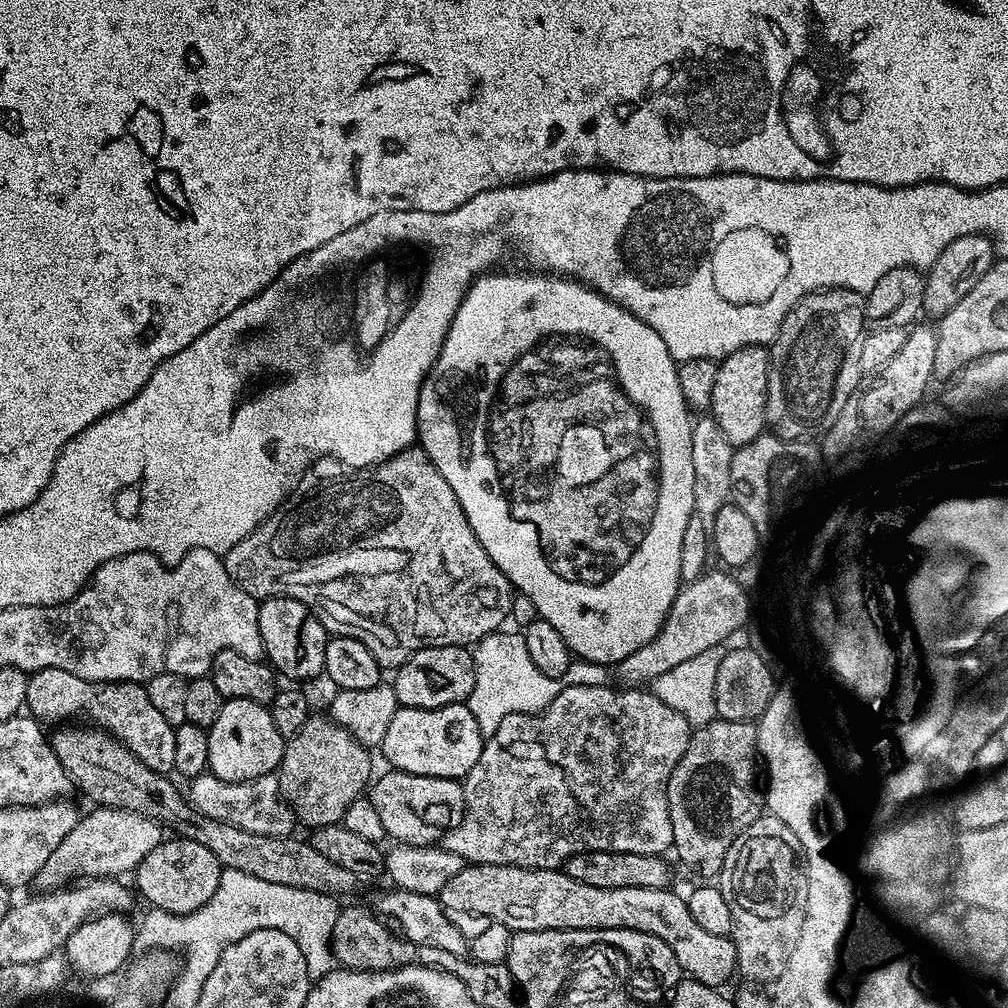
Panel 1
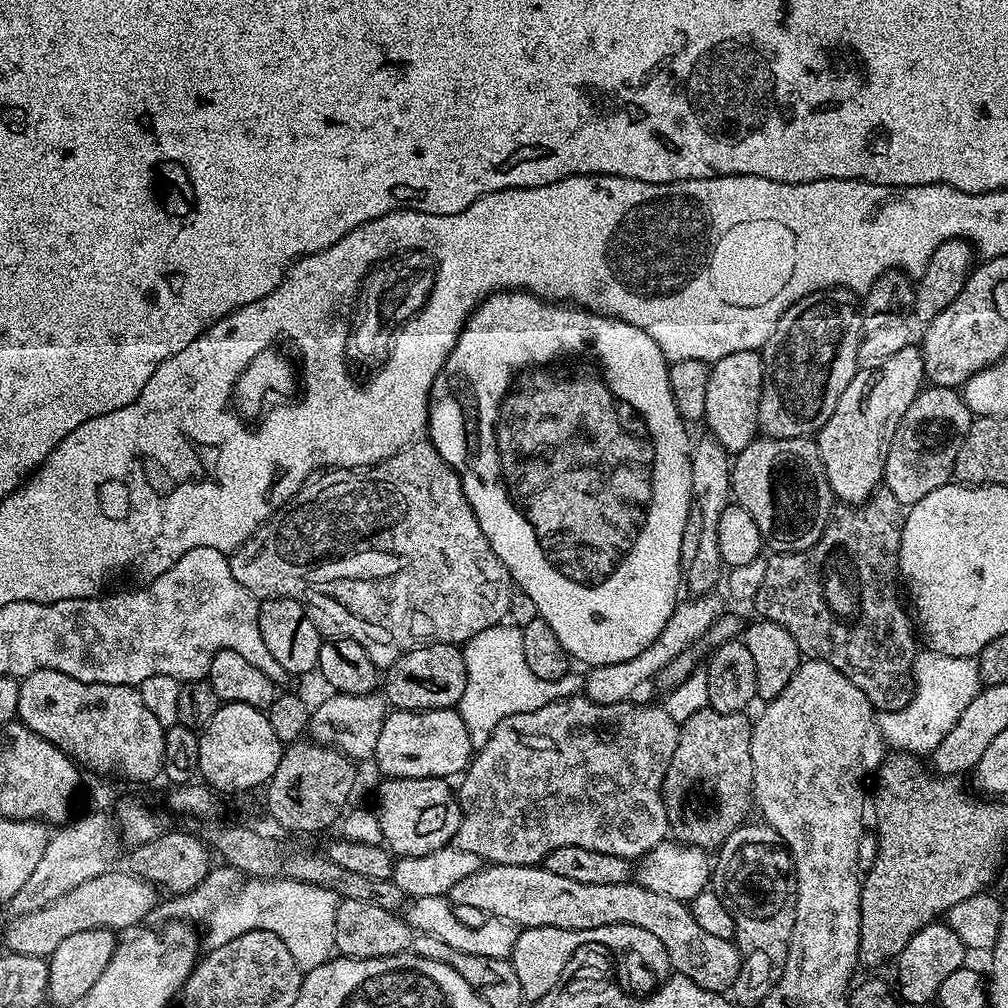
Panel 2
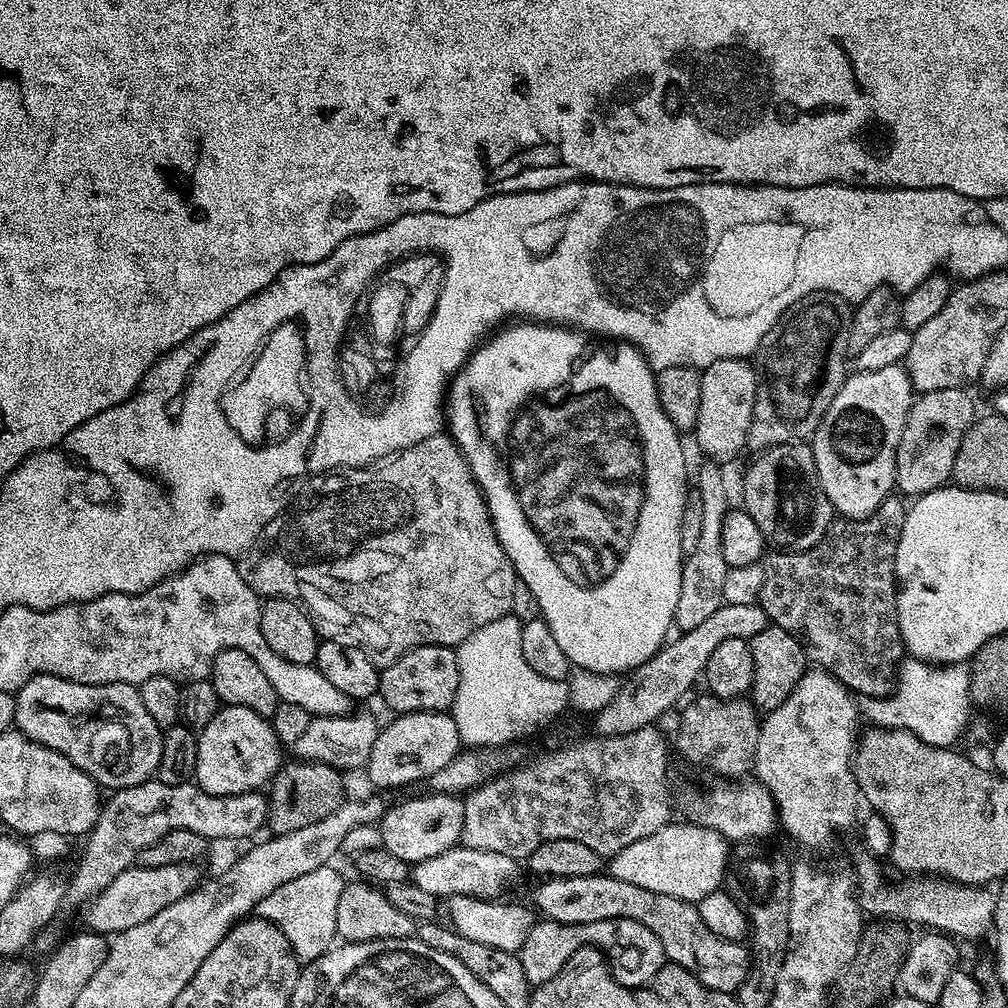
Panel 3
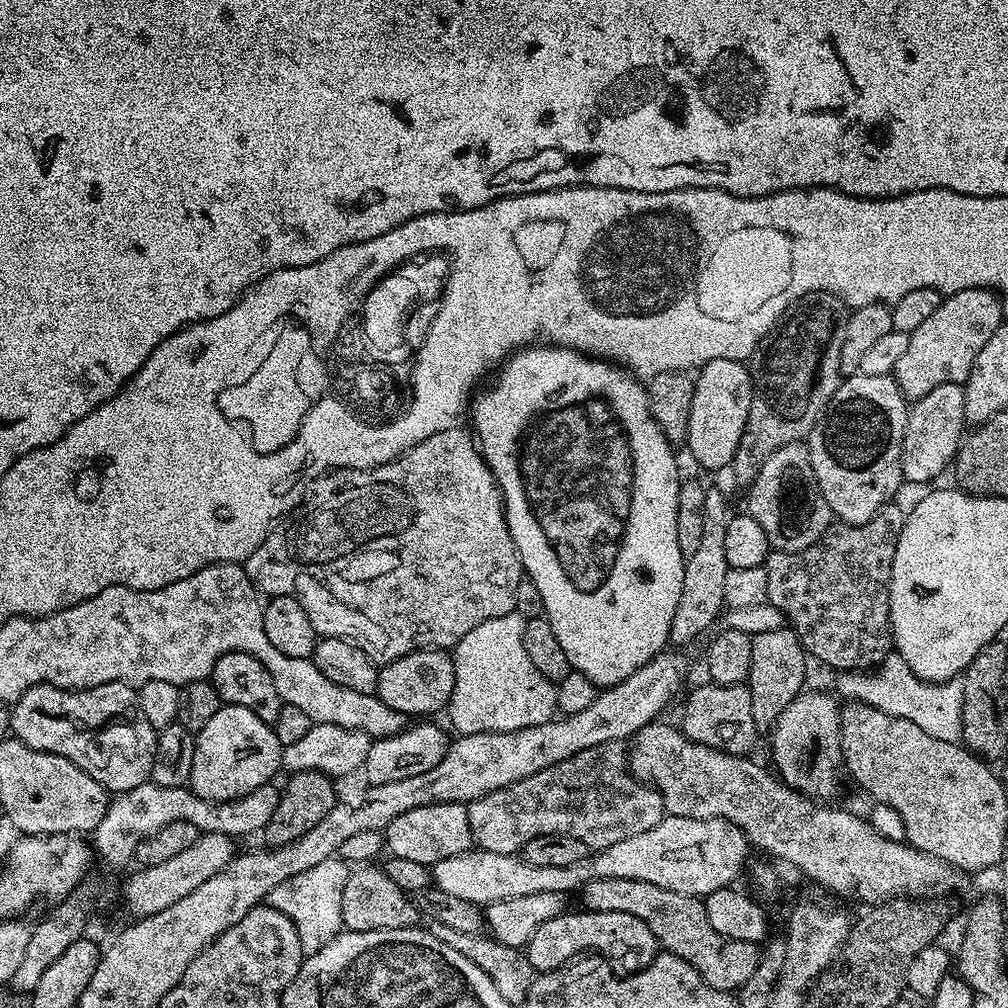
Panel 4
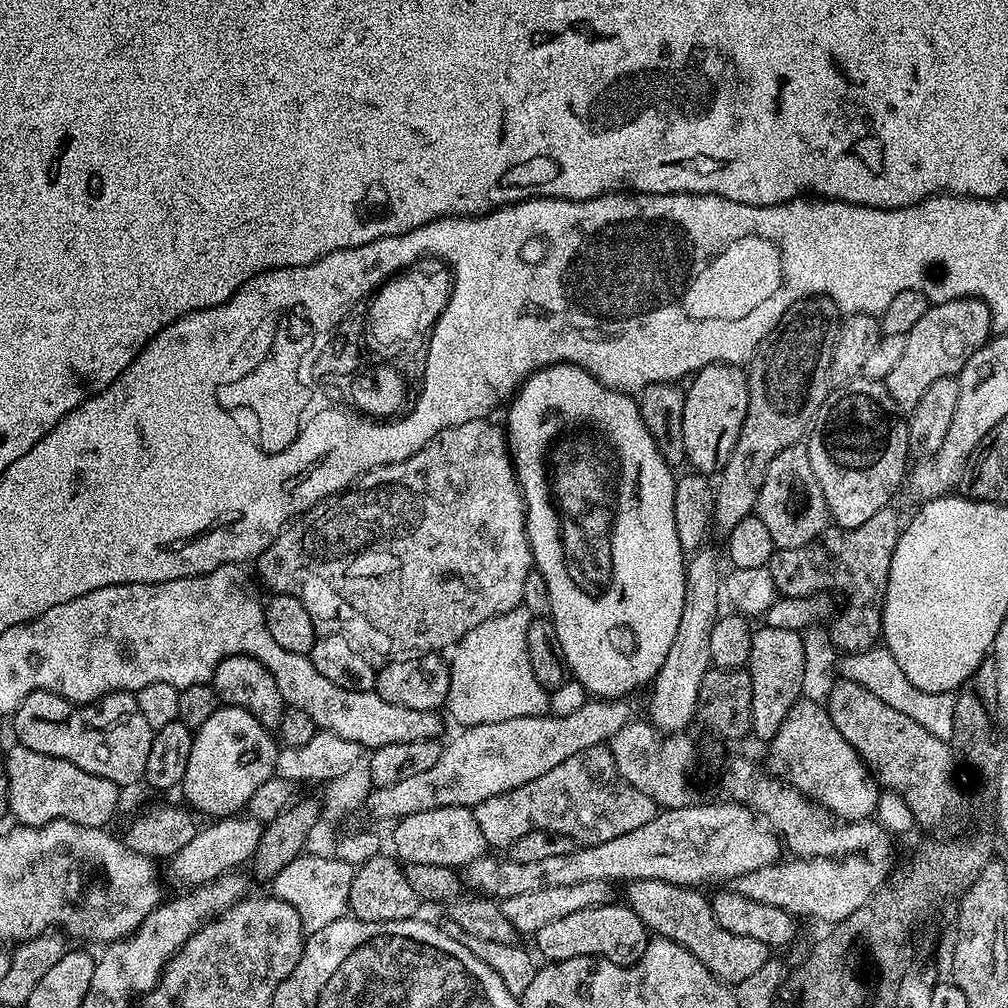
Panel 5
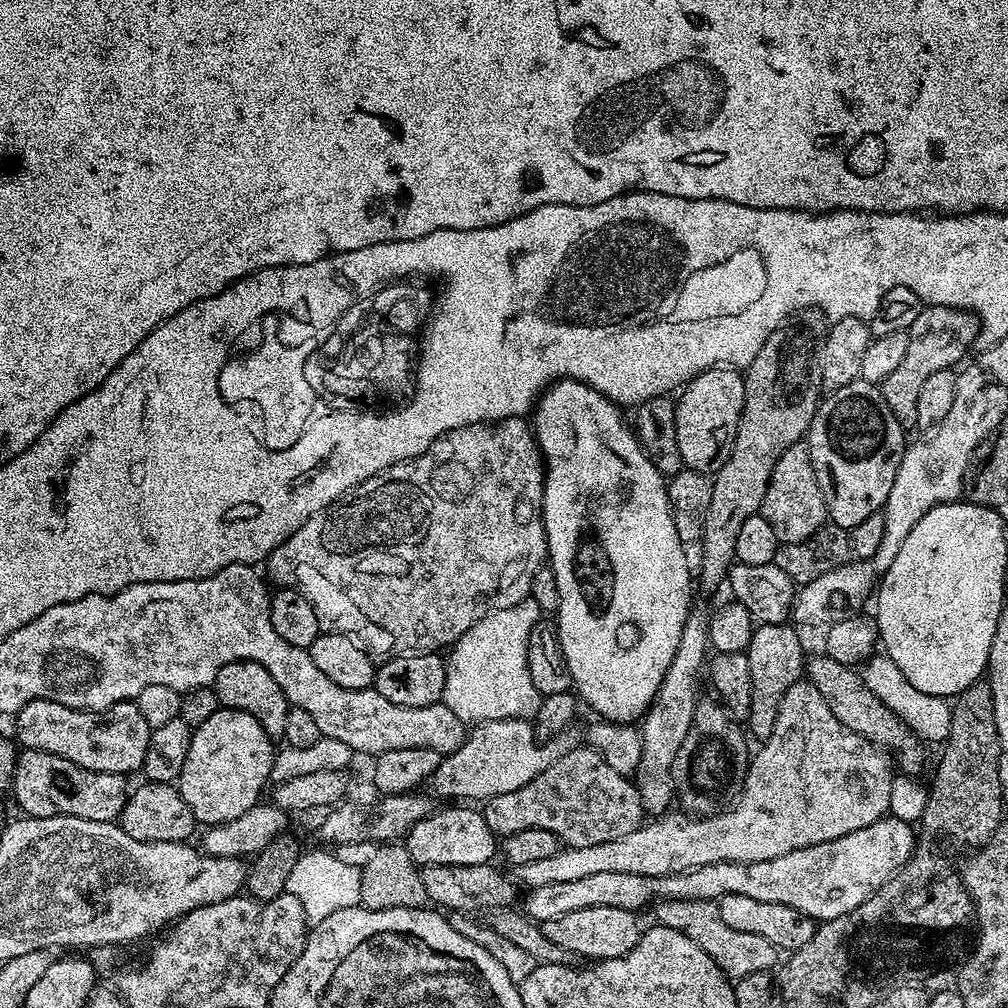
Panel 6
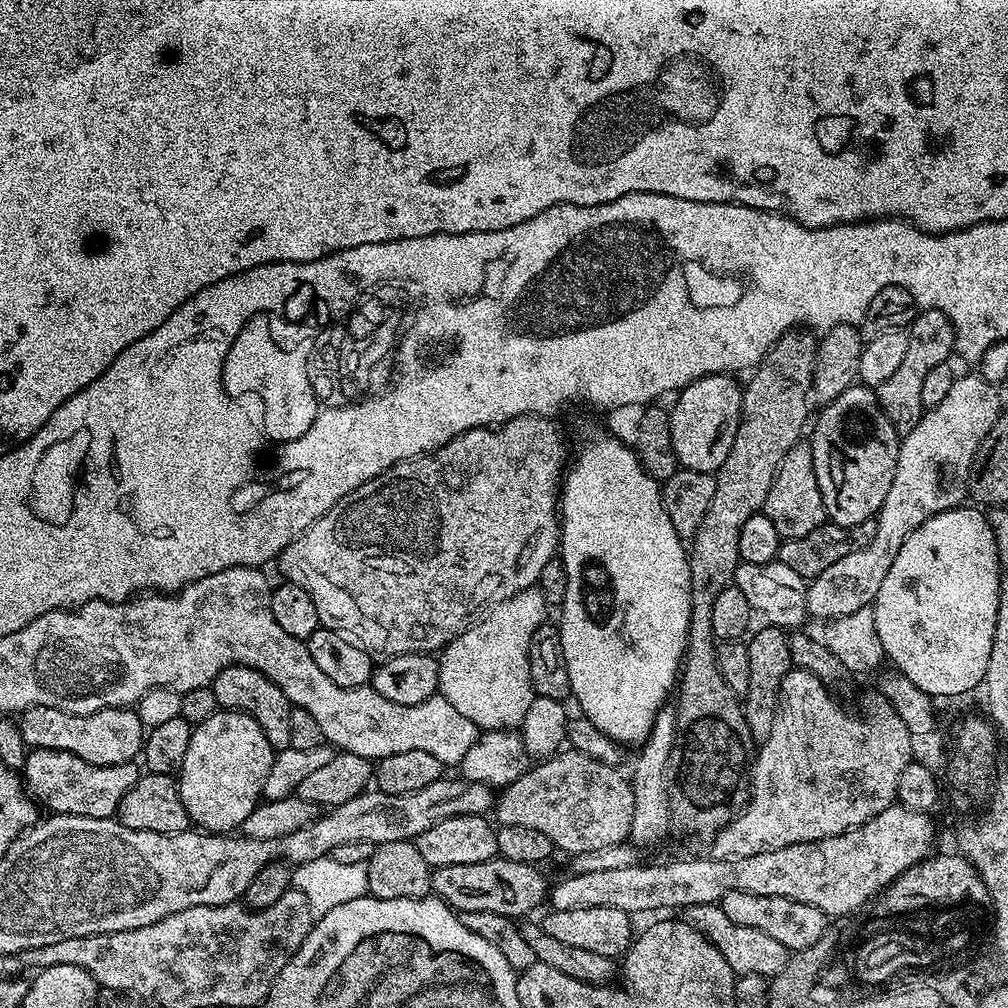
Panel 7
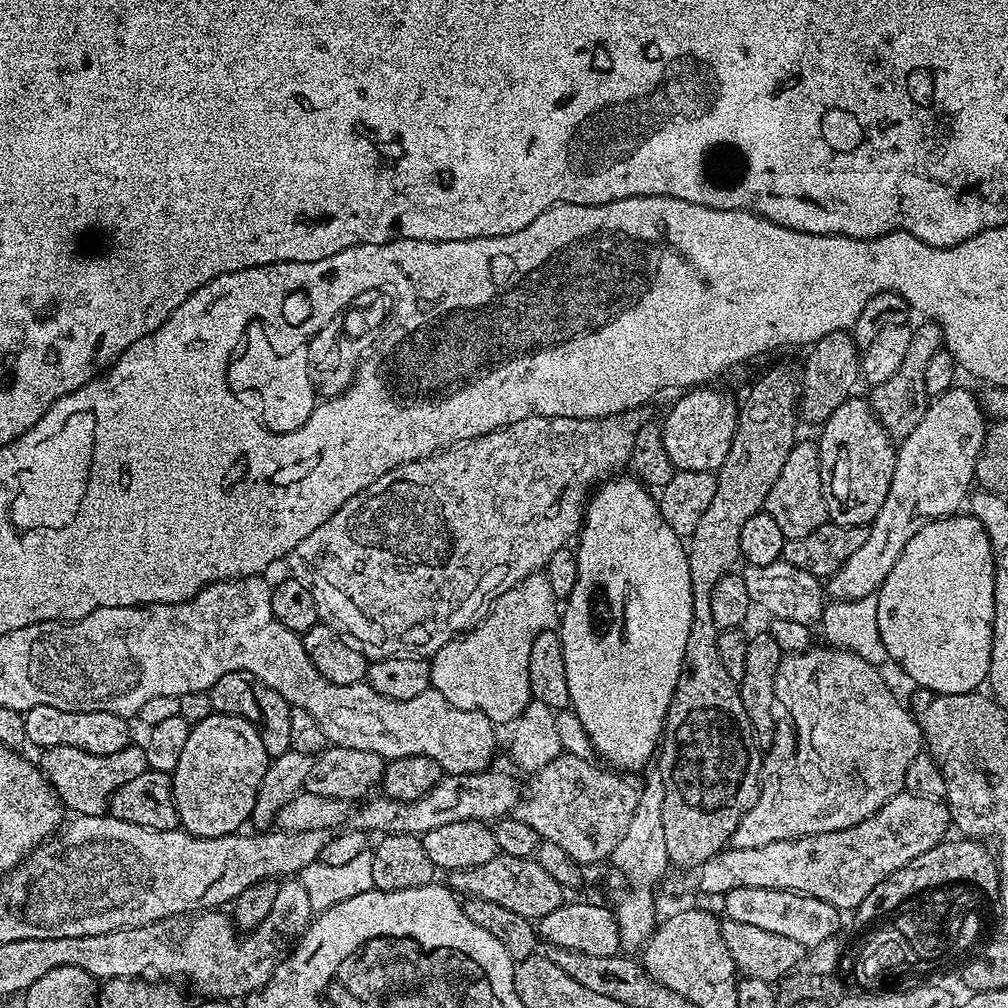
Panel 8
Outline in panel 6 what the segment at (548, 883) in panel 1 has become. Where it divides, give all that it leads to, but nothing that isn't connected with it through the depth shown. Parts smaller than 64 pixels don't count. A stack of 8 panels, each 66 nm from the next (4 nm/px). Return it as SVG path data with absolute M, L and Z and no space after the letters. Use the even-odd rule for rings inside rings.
M661 900L655 905L654 911L655 923L670 926L670 930L678 930L686 934L686 938L698 942L698 946L702 946L702 950L714 958L714 962L729 978L772 972L777 967L778 949L758 934L746 934L743 930L726 926L718 914L718 906L711 900Z

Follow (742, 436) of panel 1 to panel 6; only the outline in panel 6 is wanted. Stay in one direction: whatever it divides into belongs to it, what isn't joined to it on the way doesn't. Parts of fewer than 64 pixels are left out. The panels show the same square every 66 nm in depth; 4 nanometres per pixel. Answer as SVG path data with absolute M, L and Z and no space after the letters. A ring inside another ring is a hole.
M723 366L706 370L684 385L674 403L678 451L682 454L685 468L705 474L716 473L730 458L734 438L738 434L738 422L744 409L743 375L737 369Z

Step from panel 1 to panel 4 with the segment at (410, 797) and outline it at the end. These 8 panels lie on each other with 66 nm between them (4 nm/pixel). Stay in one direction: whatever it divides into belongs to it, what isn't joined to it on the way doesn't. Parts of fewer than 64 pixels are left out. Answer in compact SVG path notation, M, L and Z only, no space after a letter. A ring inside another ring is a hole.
M431 804L418 806L418 810L406 810L406 814L398 814L398 818L388 824L383 834L387 851L391 855L410 858L410 862L422 862L429 866L442 862L442 858L454 858L454 854L467 852L474 844L468 810L463 804Z

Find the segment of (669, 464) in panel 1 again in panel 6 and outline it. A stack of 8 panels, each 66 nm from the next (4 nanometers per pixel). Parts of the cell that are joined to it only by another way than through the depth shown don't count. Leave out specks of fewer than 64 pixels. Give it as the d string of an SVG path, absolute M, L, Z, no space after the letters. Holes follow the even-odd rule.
M562 379L548 385L540 393L534 405L534 435L546 465L544 469L544 533L548 543L550 567L554 570L554 579L558 582L558 610L554 614L554 623L560 635L562 654L566 658L566 666L572 675L572 688L581 701L584 700L597 713L597 717L610 720L614 724L632 724L639 721L652 704L658 686L662 686L662 678L674 658L674 650L678 650L678 638L682 638L682 626L686 626L686 618L690 611L688 595L694 588L694 580L688 577L688 556L686 545L678 538L678 530L674 530L674 518L668 505L668 485L666 477L659 472L644 453L640 439L631 427L624 425L621 405L615 404L598 390L581 380Z

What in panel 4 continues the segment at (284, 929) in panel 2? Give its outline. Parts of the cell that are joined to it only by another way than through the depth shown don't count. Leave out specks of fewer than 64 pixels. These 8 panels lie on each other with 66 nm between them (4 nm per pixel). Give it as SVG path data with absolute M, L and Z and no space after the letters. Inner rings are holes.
M339 858L326 862L318 862L318 866L310 866L300 874L274 886L266 901L267 907L278 910L294 922L294 930L298 932L298 942L302 942L302 950L311 954L322 950L326 942L334 939L344 928L342 922L342 889L346 886L349 865Z

